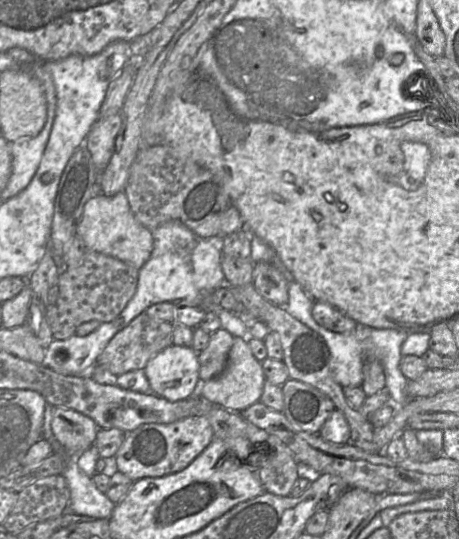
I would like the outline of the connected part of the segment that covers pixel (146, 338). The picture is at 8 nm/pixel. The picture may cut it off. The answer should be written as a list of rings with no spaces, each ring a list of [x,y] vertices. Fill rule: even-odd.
[[[143,312],[114,335],[98,357],[97,364],[104,367],[112,379],[129,371],[144,369],[151,358],[173,344],[173,330],[174,323],[155,320]]]

